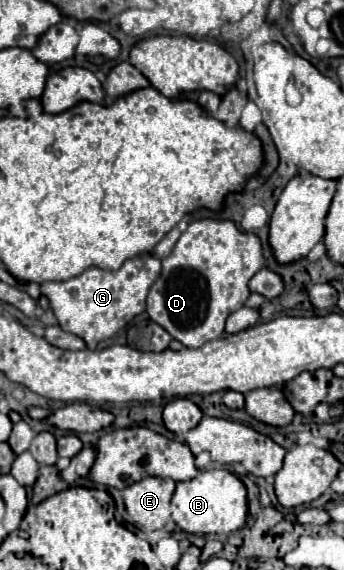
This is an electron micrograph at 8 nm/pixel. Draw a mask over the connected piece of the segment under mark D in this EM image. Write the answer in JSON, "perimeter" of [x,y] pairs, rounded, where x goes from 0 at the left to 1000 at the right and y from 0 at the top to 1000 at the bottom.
{"perimeter":[[[581,384],[552,391],[547,405],[529,409],[500,444],[471,454],[471,479],[442,500],[424,528],[424,549],[442,563],[477,574],[535,609],[570,612],[628,591],[651,588],[651,563],[669,549],[698,542],[721,525],[721,489],[767,468],[756,419],[738,409],[703,409],[674,388]]]}

